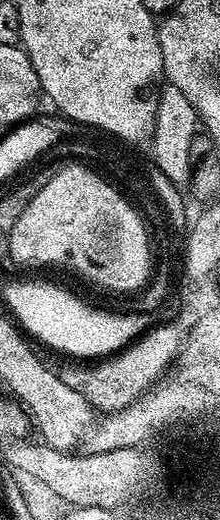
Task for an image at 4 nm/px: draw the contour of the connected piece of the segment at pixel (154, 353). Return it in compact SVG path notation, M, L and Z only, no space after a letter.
M158 324L150 328L137 341L113 356L103 357L93 364L74 364L78 366L57 367L56 372L60 376L60 380L64 380L64 384L68 384L68 388L72 388L75 392L80 392L80 396L84 396L86 400L91 402L95 411L111 412L128 408L133 401L136 401L138 397L145 394L155 382L166 374L182 347L183 331L178 331L176 327L172 326L174 324L164 325L168 326Z

